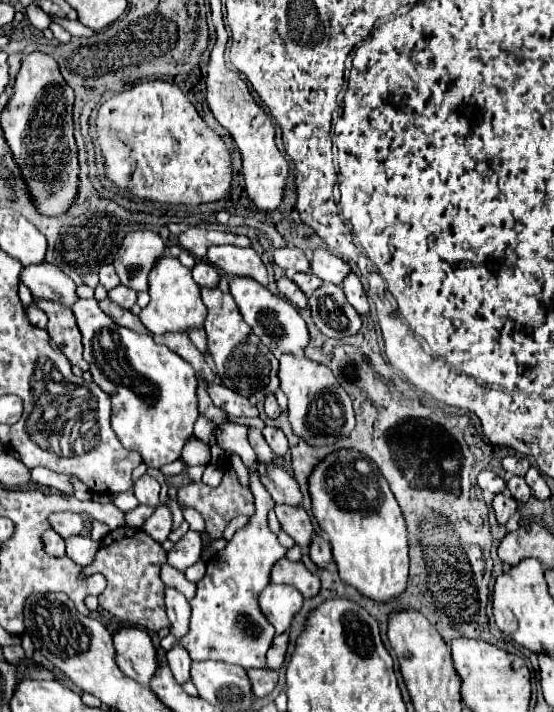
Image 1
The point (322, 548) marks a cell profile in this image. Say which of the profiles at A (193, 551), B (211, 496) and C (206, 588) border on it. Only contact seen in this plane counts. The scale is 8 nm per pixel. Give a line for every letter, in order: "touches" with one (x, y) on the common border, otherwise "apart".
A: apart
B: apart
C: apart

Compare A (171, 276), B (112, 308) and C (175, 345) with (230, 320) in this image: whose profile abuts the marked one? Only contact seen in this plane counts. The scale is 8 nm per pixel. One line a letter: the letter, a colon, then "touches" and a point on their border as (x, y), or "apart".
A: touches (204, 306)
B: apart
C: touches (212, 366)

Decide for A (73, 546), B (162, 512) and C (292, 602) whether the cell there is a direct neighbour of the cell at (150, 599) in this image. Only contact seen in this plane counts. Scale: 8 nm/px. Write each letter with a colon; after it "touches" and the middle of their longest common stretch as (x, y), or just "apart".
A: touches (94, 556)
B: touches (149, 536)
C: apart

